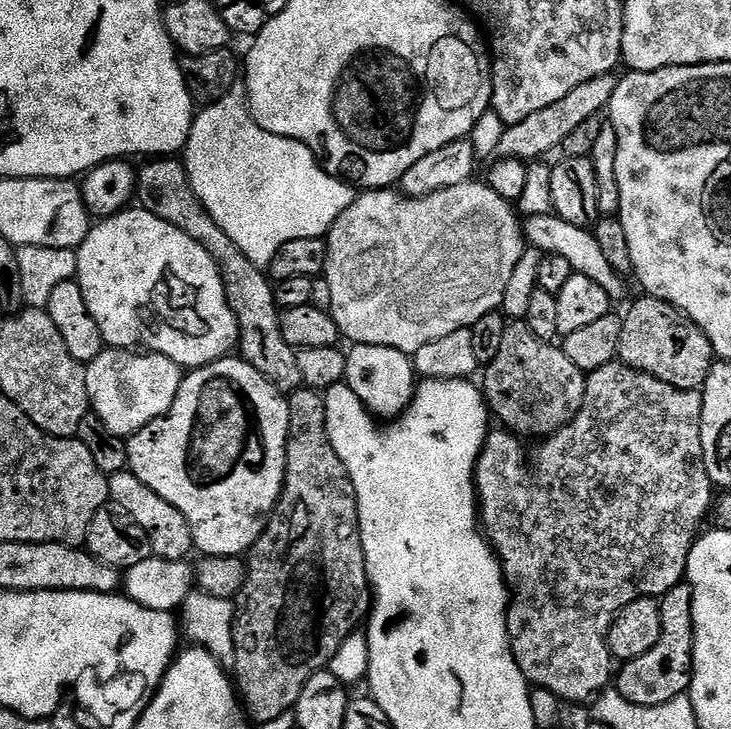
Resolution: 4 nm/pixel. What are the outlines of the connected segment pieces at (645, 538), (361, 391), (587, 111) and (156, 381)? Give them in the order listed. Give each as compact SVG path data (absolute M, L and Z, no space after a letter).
M613 362L598 370L587 373L580 409L573 420L567 421L558 431L543 441L536 452L532 468L524 461L524 448L513 433L507 430L489 431L484 439L484 449L476 463L476 494L478 515L483 535L504 569L504 581L508 584L508 641L512 647L512 657L518 662L522 674L529 685L545 688L562 702L584 704L595 701L601 692L613 683L614 657L608 648L608 635L614 618L630 602L647 596L662 598L674 585L685 579L688 570L688 555L701 531L700 523L709 519L714 508L714 486L710 474L706 474L706 462L702 454L700 423L702 422L703 395L699 391L678 390L642 370Z
M352 344L349 349L346 352L344 375L348 388L358 394L358 398L373 416L384 422L395 421L408 409L408 403L412 400L418 383L413 357L390 346Z
M612 74L590 78L590 82L582 82L582 86L570 90L562 102L554 102L554 106L546 106L546 110L538 110L530 114L530 118L522 118L522 122L507 125L502 134L502 142L498 142L496 147L496 156L500 160L539 161L546 150L558 146L558 142L567 138L581 122L586 122L586 118L600 116L607 109L616 89L616 81L617 77Z
M108 350L104 355L94 358L84 369L86 374L86 390L91 411L102 422L106 422L109 430L125 438L131 438L138 430L150 426L158 418L162 418L174 406L174 398L178 398L180 383L185 378L185 369L157 352L145 351L143 354L129 354L124 350Z

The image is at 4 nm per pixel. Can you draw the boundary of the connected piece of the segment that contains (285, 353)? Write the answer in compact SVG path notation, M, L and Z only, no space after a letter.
M152 158L145 164L148 165L144 169L141 167L136 177L135 195L138 197L139 207L145 208L147 212L158 218L162 218L162 222L170 222L170 226L178 226L178 230L182 230L182 234L190 234L190 238L194 238L194 242L198 242L198 246L202 246L216 259L216 265L222 274L226 298L230 302L230 310L234 310L234 318L238 322L238 330L240 331L239 355L247 364L254 366L254 370L258 370L258 374L262 374L262 378L269 380L279 392L285 394L297 392L304 387L302 373L296 357L297 349L292 348L290 342L286 342L286 338L282 338L282 330L280 329L281 309L276 307L276 290L273 281L266 275L265 269L254 266L254 262L250 262L250 258L246 258L246 254L242 254L242 250L238 250L238 246L226 235L226 230L222 230L222 226L218 226L218 222L214 222L214 218L210 218L206 206L202 206L198 194L194 194L194 186L190 186L188 171L185 170L179 159Z

